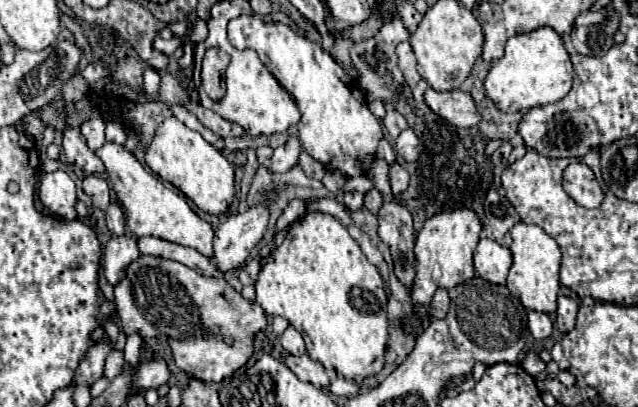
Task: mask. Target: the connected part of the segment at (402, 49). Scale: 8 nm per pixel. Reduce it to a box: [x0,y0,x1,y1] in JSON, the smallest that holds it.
[397,41,421,87]

